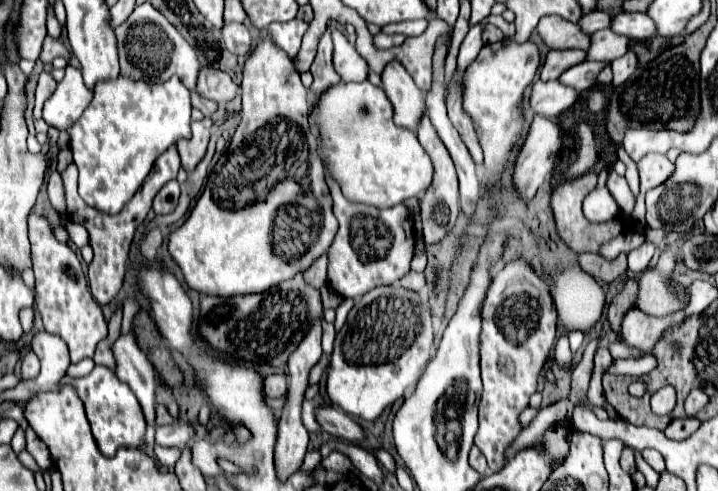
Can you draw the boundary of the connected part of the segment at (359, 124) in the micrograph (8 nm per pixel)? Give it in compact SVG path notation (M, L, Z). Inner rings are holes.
M369 80L359 84L337 84L321 96L317 106L311 112L311 126L317 126L321 142L319 152L321 158L331 172L331 176L339 182L341 190L349 200L357 200L363 204L371 204L377 208L391 208L395 204L401 204L409 198L415 198L423 194L433 180L433 164L429 154L419 144L417 136L413 132L407 132L405 128L395 126L393 122L393 104L385 96L383 88L373 86Z

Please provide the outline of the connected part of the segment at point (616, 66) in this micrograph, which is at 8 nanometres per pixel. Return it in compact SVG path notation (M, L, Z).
M629 50L625 56L613 60L611 68L613 68L613 86L619 86L639 68L639 60L637 60L635 52Z

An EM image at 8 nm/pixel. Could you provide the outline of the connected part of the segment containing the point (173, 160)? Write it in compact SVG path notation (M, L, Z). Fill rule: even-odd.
M169 148L169 152L163 152L155 164L153 164L153 170L151 174L147 176L147 180L143 182L143 186L137 190L137 194L125 204L125 208L111 216L111 214L105 214L105 212L99 212L91 206L87 206L81 196L77 194L77 166L75 164L69 164L67 170L61 174L63 176L63 184L65 184L65 196L67 196L67 216L85 226L87 232L89 232L89 238L91 238L91 248L93 248L94 257L89 266L89 288L93 298L99 302L99 304L109 304L115 294L119 292L121 288L121 282L123 282L123 274L125 274L125 262L127 262L127 252L129 252L129 244L133 240L133 234L137 230L137 226L145 220L147 212L151 210L151 202L155 198L155 194L169 182L169 180L175 180L177 178L177 172L179 172L179 156L177 156L177 150L175 148Z

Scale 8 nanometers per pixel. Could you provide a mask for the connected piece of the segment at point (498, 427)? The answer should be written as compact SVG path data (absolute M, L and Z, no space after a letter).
M515 258L493 278L481 308L481 378L483 396L479 404L479 430L475 446L487 458L489 470L499 472L507 458L505 450L523 432L519 414L537 392L539 376L557 342L557 312L549 284L537 276L525 258Z

